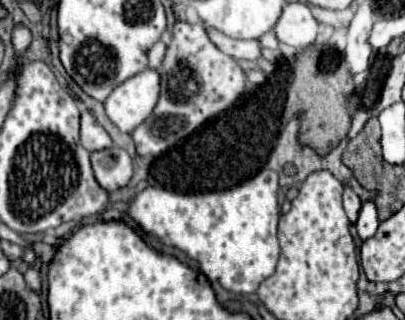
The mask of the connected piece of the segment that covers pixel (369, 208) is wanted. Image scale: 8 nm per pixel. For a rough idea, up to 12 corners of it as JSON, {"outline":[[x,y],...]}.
{"outline":[[362,201],[356,231],[366,241],[378,231],[374,201]]}

